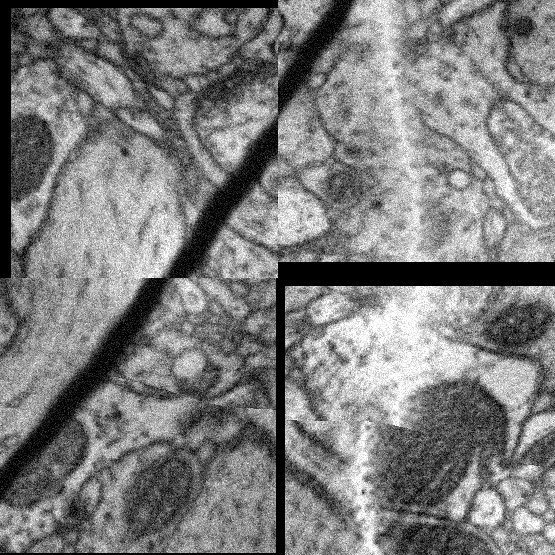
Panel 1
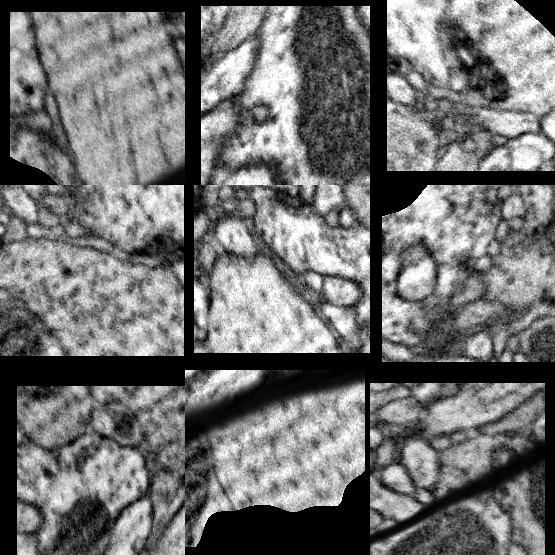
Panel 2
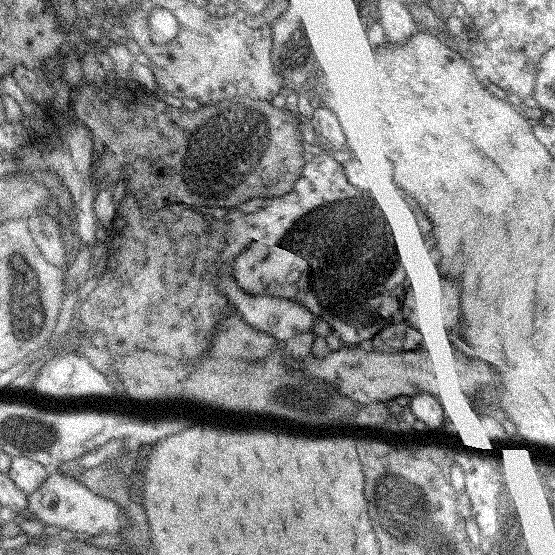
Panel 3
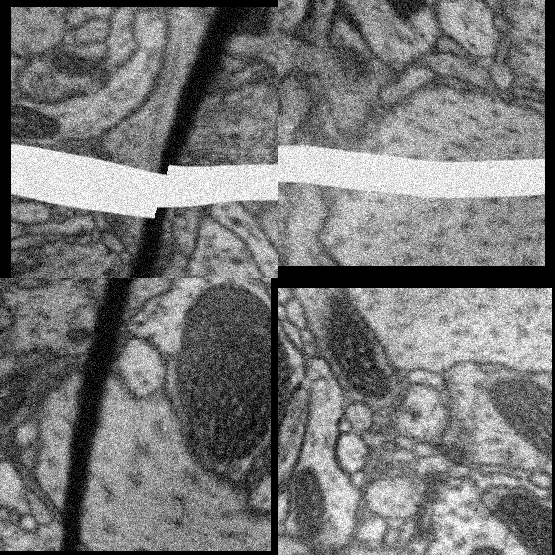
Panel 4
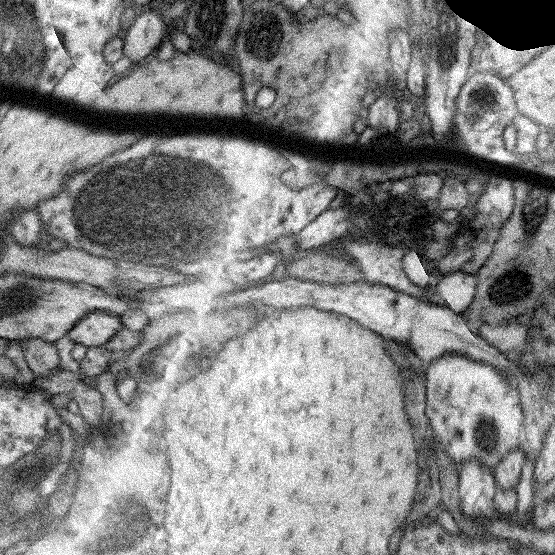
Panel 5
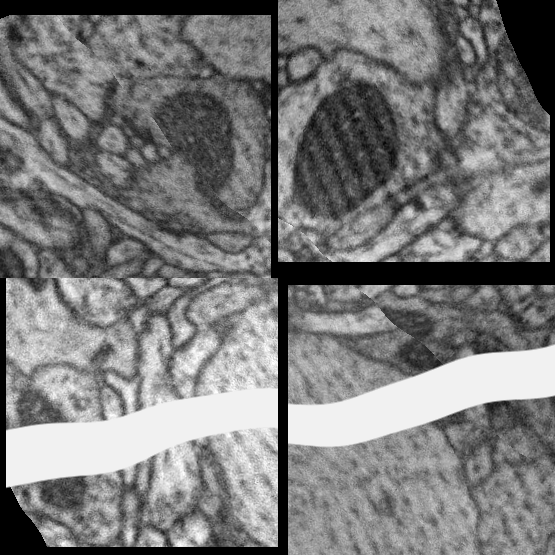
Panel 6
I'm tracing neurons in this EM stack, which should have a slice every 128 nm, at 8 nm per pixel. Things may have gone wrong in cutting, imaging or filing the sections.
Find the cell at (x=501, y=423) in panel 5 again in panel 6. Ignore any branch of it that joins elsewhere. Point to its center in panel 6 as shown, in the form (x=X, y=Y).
(x=176, y=484)

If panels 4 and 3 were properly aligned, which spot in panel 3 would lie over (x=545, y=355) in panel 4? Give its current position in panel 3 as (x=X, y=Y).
(x=362, y=541)

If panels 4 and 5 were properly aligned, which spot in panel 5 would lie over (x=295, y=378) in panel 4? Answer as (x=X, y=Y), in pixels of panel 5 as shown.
(x=178, y=273)

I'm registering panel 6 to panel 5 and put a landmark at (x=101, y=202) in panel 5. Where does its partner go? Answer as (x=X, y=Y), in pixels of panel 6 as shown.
(x=372, y=128)

